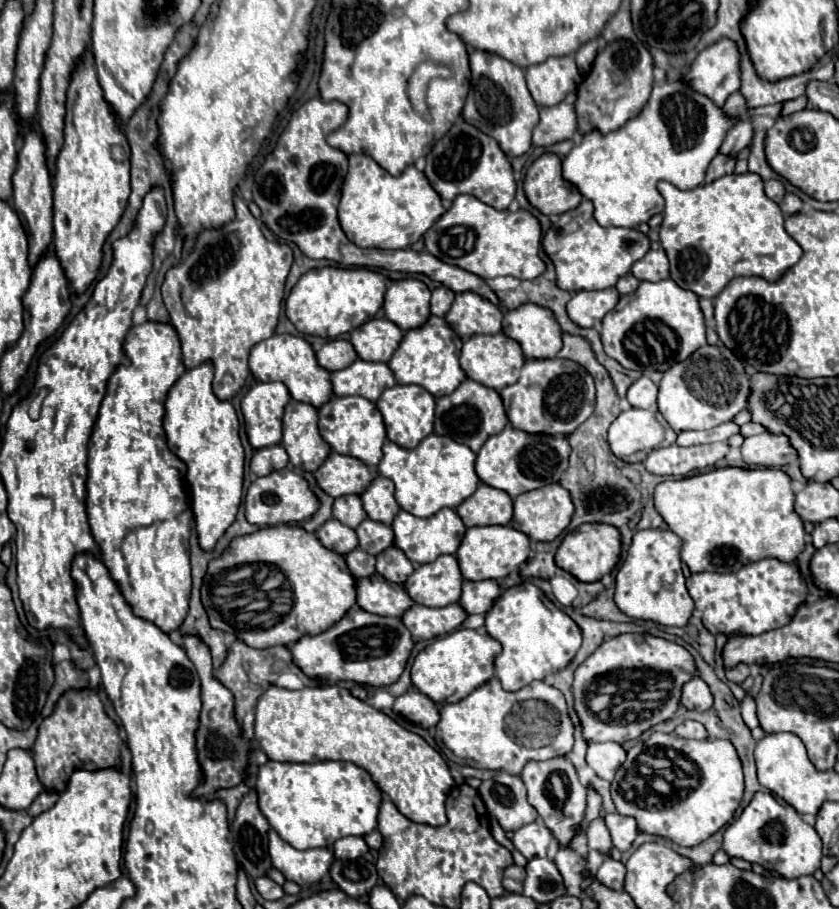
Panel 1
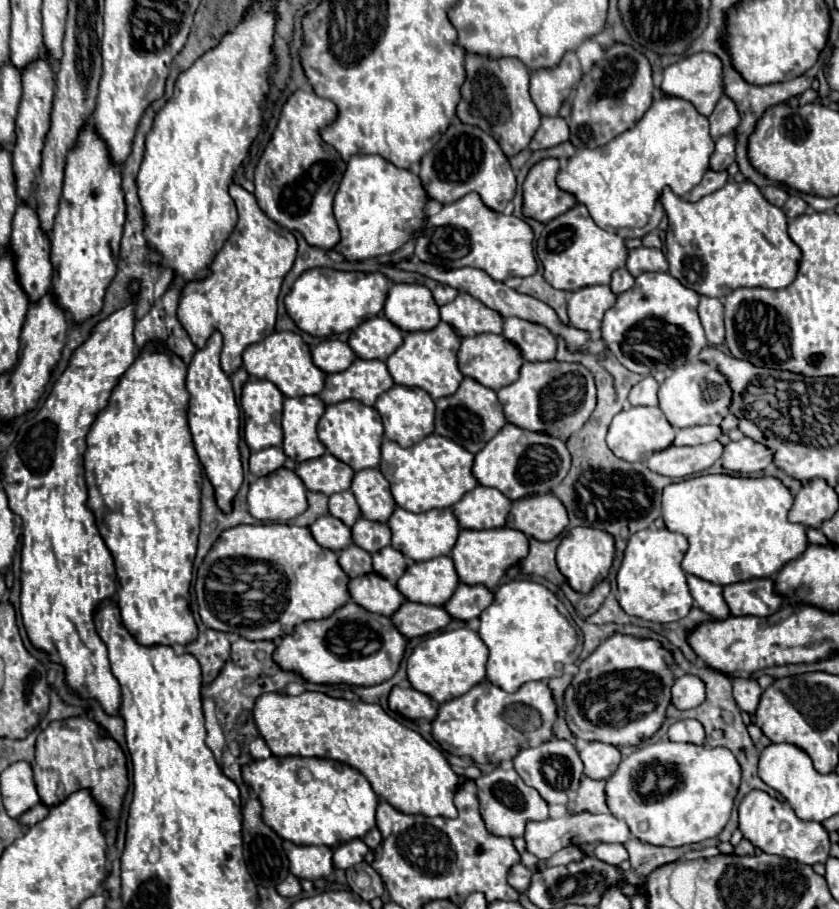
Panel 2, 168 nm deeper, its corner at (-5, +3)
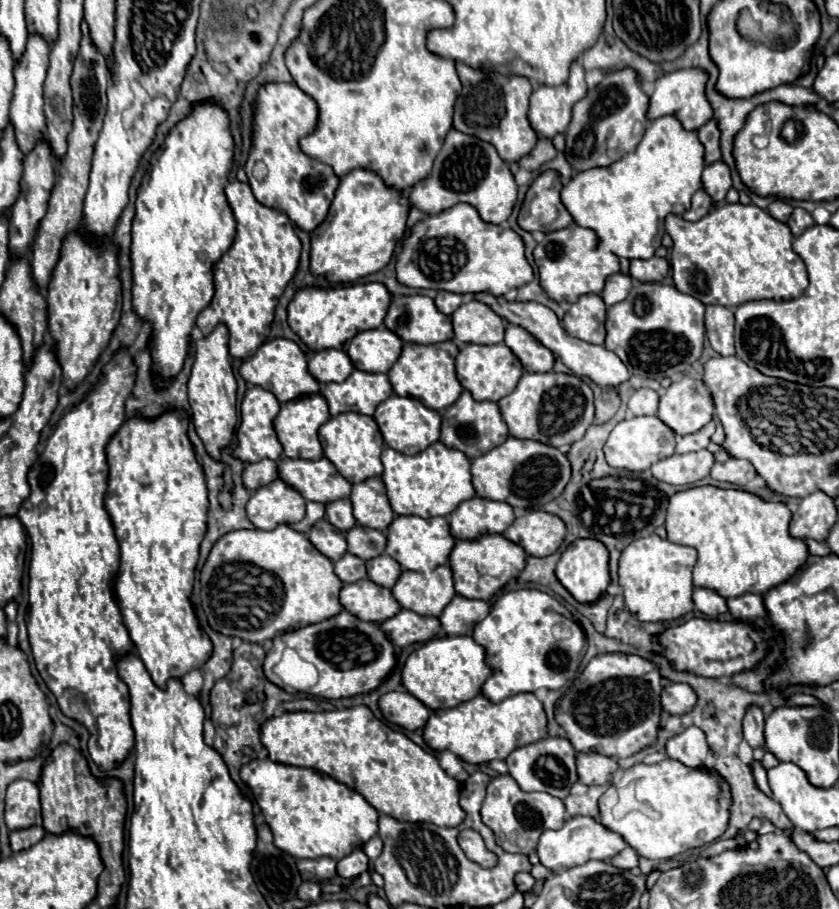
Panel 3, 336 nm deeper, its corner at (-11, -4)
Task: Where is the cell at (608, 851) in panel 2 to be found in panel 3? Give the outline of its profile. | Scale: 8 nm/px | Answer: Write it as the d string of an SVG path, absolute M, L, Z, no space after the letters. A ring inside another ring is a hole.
M626 847L612 859L612 865L620 867L620 869L634 869L634 867L638 867L638 853L632 847Z

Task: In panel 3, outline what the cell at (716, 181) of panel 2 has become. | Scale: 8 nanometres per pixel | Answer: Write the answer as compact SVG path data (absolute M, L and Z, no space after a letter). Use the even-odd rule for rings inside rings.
M700 189L700 191L696 191L696 193L694 193L694 197L692 197L692 209L690 209L690 211L686 211L682 217L684 217L684 219L688 219L688 221L702 219L702 217L710 211L710 207L712 207L710 197Z

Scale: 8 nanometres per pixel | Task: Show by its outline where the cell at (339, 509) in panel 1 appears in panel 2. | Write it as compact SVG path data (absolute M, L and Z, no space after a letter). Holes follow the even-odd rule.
M350 490L332 494L328 506L330 506L330 514L336 516L338 520L342 520L346 526L352 526L360 518L360 508Z

